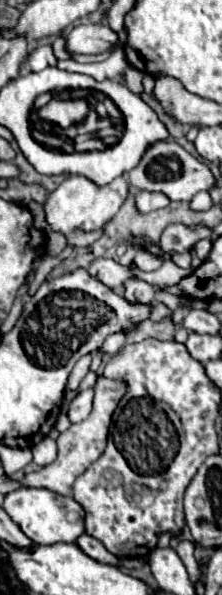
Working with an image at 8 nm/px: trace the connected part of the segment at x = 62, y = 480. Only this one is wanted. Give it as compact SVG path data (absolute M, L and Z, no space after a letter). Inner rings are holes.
M99 377L97 385L95 385L95 399L93 399L93 409L91 409L89 417L85 421L81 421L81 423L73 423L67 431L63 431L59 435L59 439L57 439L59 457L51 465L41 467L35 473L27 475L21 483L25 487L43 487L43 489L49 489L49 491L59 493L59 495L71 495L71 487L73 487L75 479L83 471L87 471L89 465L93 461L97 461L101 457L101 453L105 451L113 411L117 409L119 401L123 399L125 393L127 393L127 381L115 381L115 379Z

